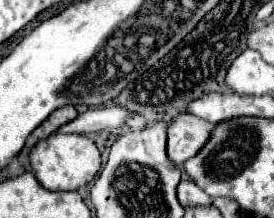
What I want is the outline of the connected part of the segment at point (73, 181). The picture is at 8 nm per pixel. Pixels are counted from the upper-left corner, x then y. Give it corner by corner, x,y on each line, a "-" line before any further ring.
54,133
50,139
38,141
30,151
30,163
34,169
36,179
44,185
48,191
78,191
80,187
88,185
96,173
100,171
100,151
92,137
88,135
64,135

